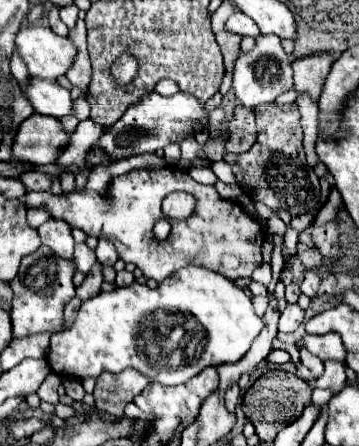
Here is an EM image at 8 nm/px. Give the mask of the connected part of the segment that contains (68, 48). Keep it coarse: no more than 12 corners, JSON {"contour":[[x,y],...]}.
{"contour":[[26,26],[16,48],[30,76],[56,80],[76,46],[50,28]]}

